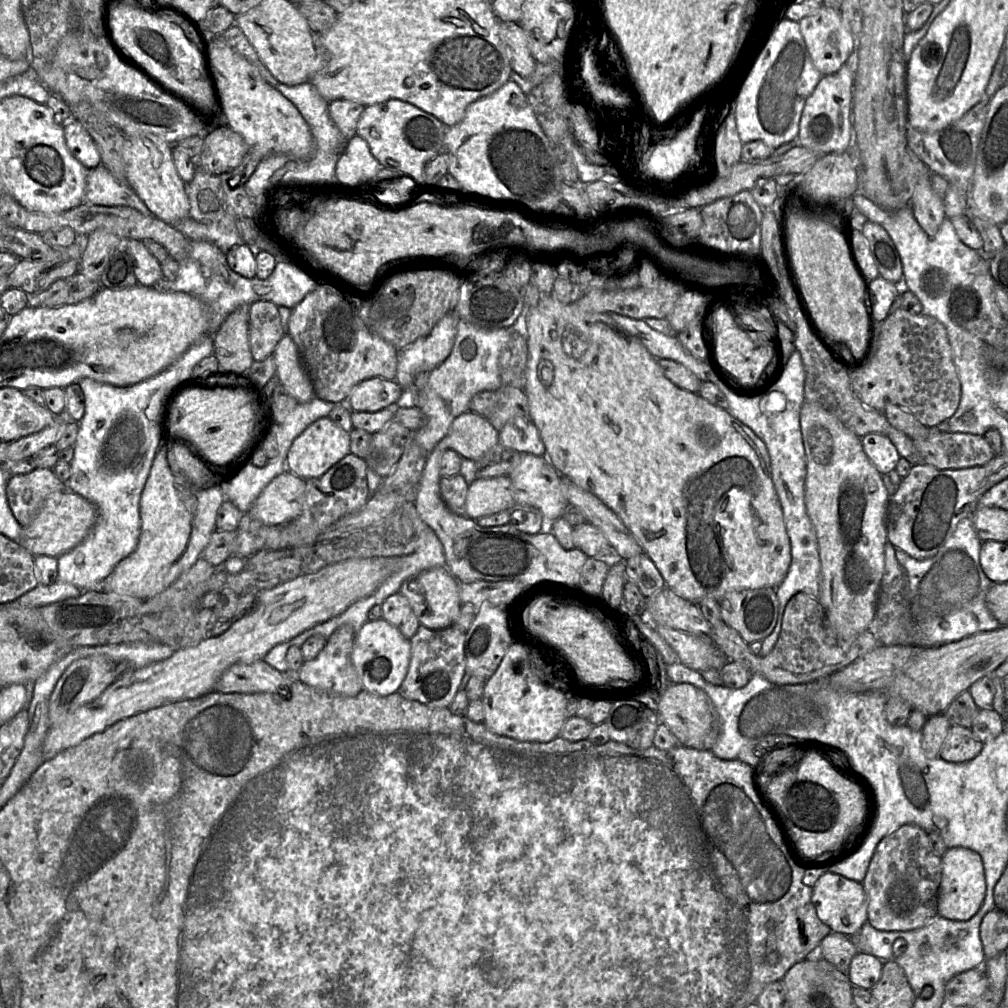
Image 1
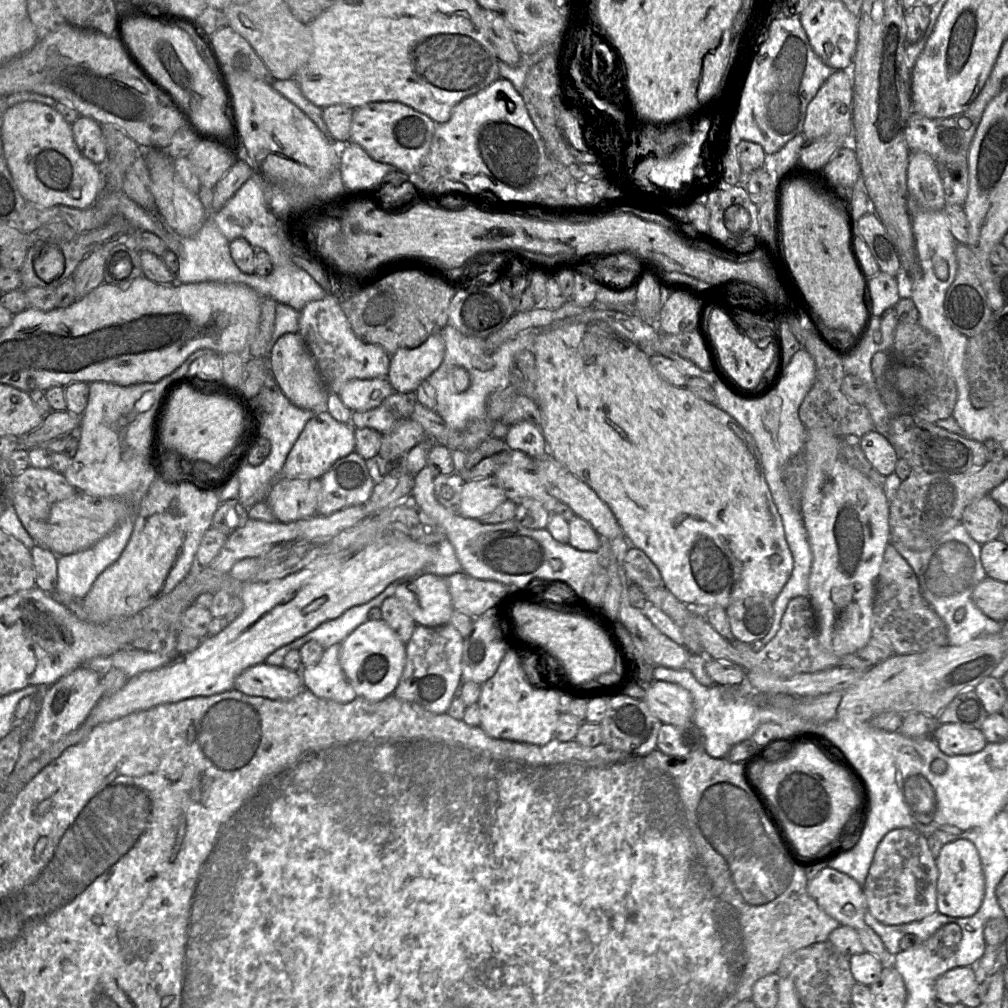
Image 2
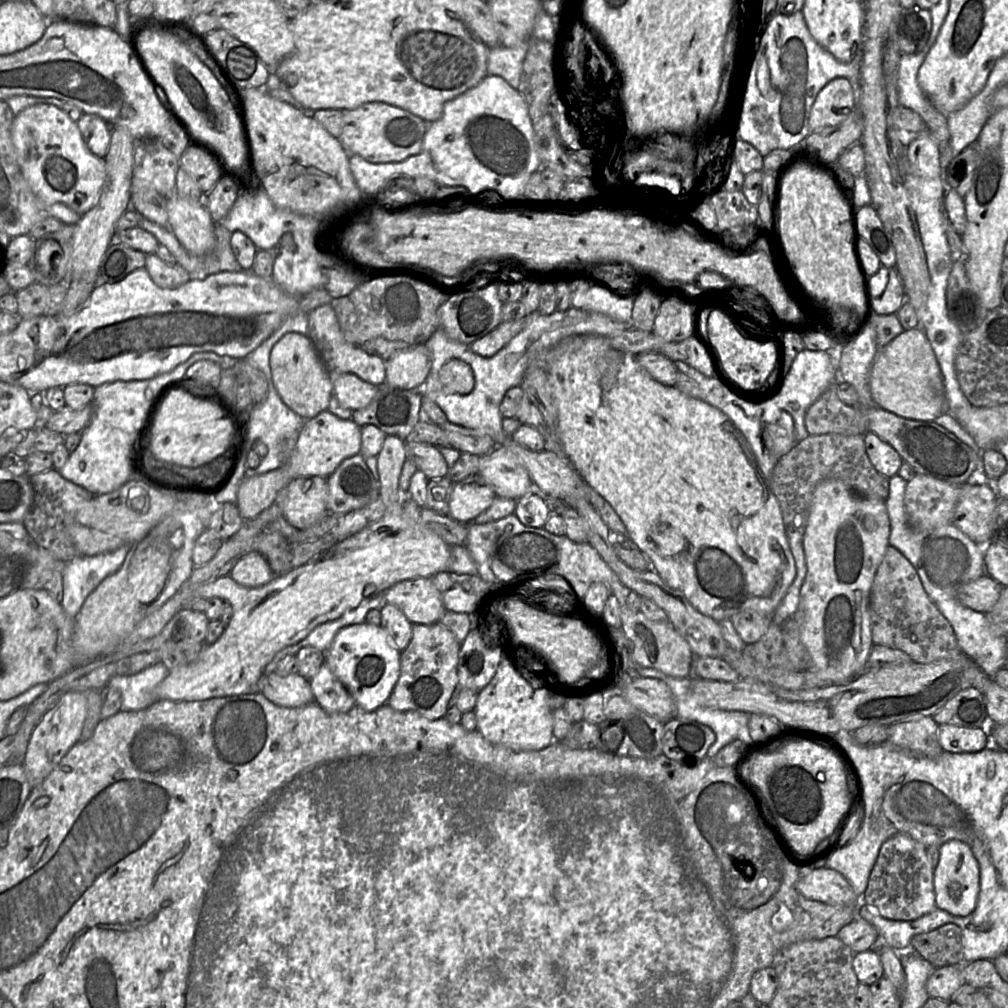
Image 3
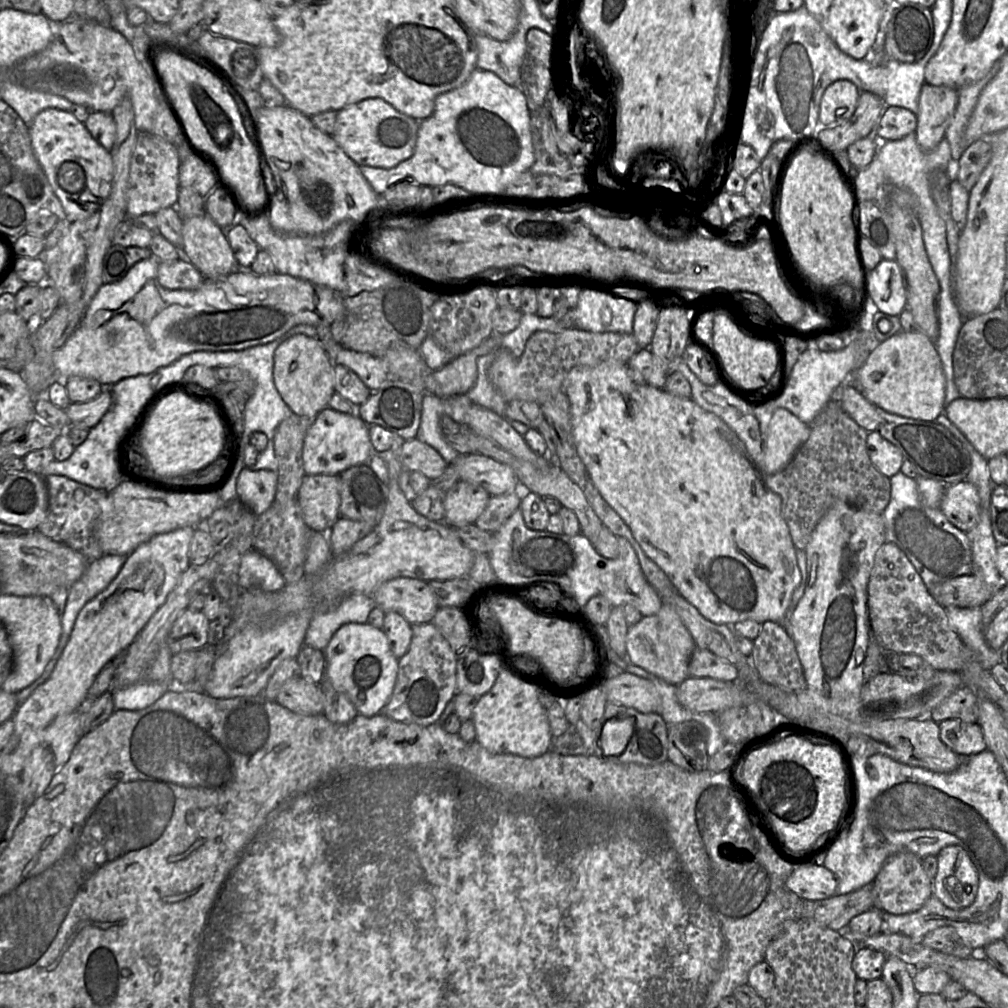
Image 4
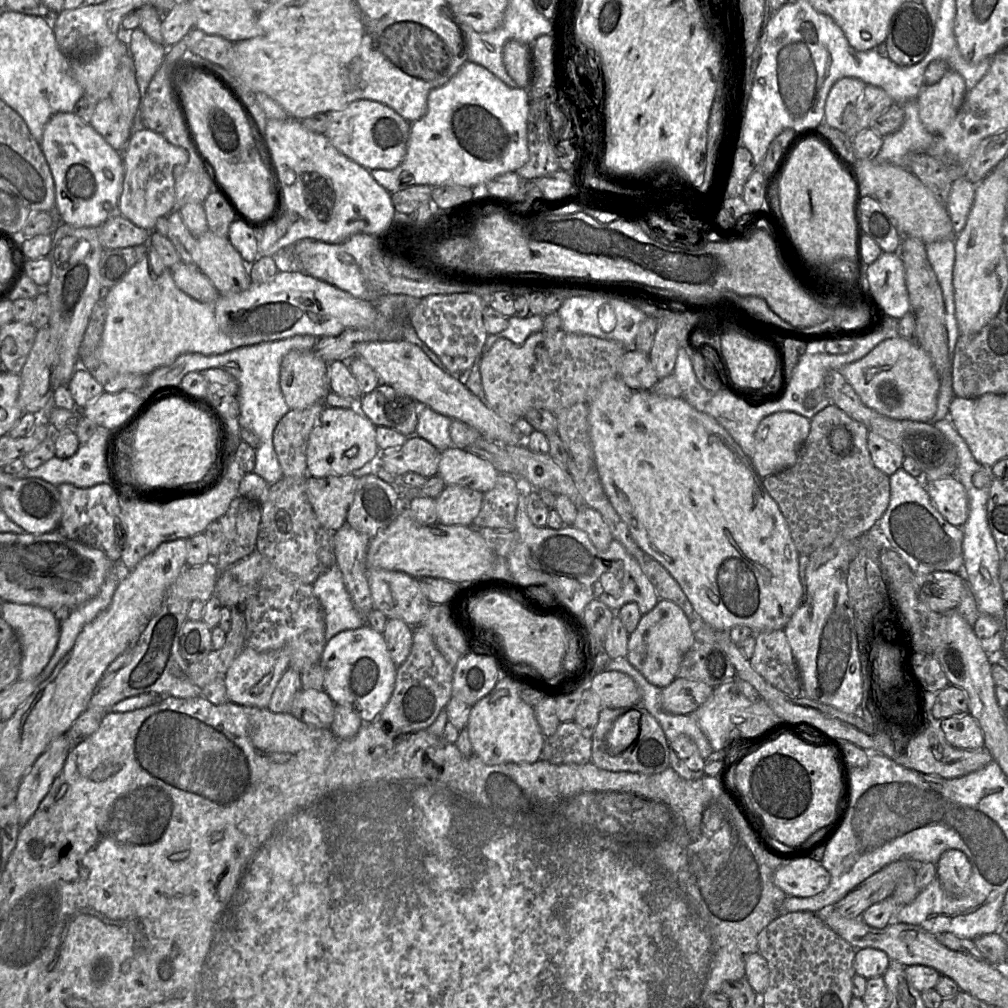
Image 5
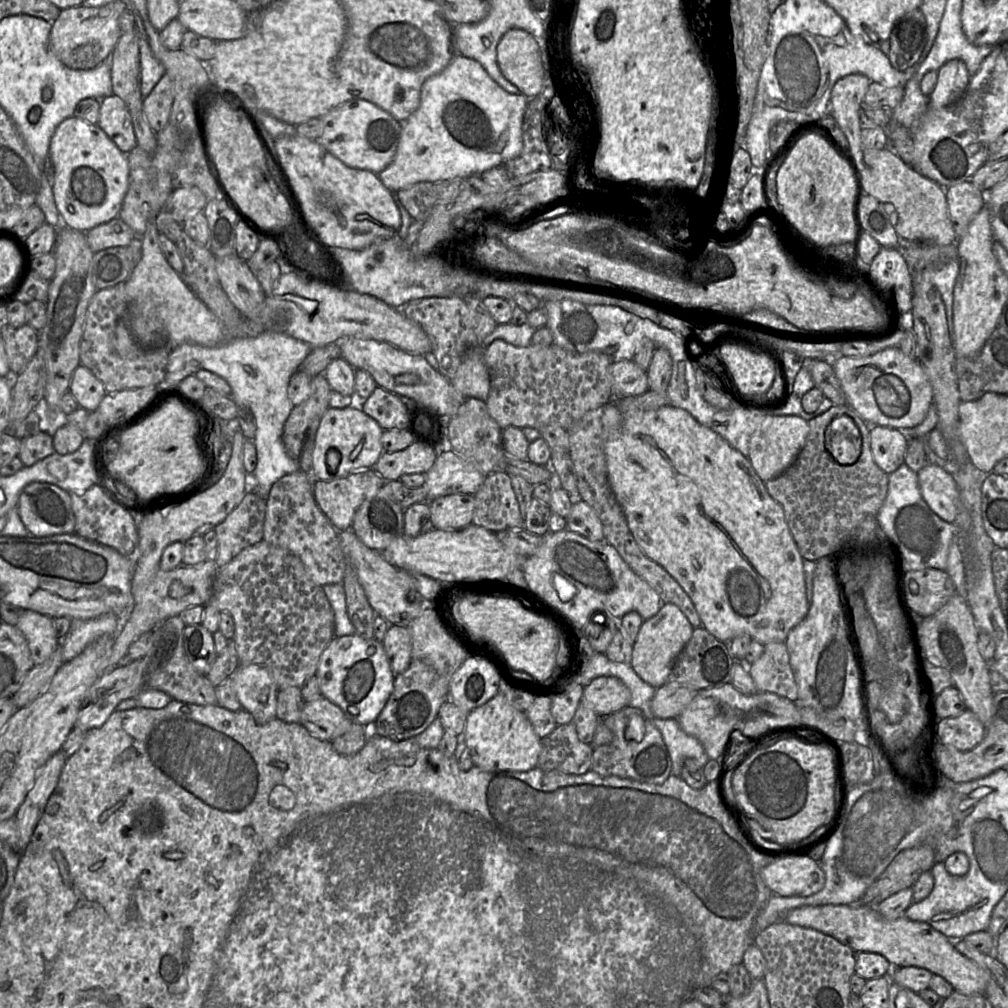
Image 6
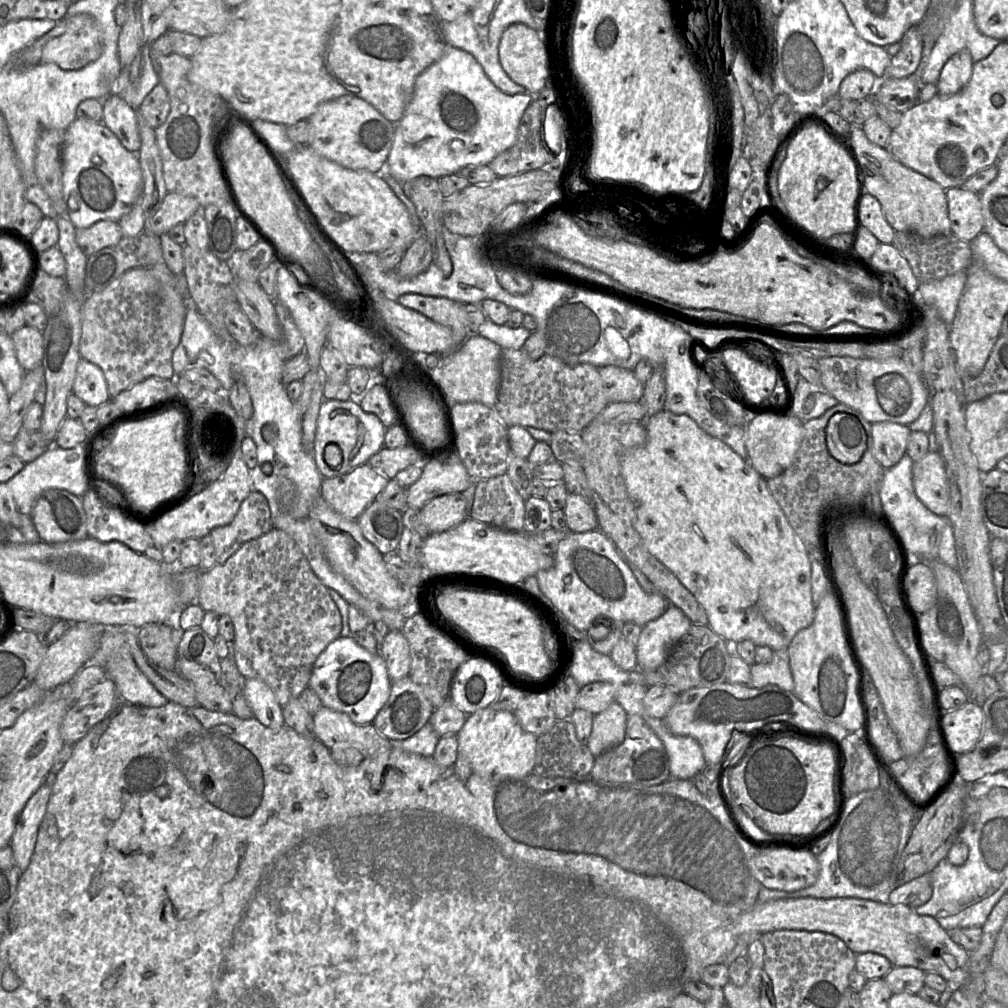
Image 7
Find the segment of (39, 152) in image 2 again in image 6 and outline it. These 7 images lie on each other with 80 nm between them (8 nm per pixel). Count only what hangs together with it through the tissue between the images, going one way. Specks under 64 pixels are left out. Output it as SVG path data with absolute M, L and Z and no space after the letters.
M75 115L63 120L50 140L48 164L51 167L55 203L68 227L87 232L119 216L128 189L129 164L126 154L115 145L97 123L89 123Z

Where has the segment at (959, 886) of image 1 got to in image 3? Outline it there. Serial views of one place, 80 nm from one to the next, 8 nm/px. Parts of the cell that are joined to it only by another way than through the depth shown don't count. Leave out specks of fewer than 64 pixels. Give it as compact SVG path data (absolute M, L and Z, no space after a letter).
M950 840L941 845L939 861L934 869L936 907L954 916L968 916L976 907L979 888L979 864L971 848L959 840Z

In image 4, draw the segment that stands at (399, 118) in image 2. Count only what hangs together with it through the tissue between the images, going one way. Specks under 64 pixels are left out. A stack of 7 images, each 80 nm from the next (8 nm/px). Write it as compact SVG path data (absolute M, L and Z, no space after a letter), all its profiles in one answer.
M368 98L338 111L331 136L358 166L393 168L414 153L418 130L418 120L401 113L383 99Z

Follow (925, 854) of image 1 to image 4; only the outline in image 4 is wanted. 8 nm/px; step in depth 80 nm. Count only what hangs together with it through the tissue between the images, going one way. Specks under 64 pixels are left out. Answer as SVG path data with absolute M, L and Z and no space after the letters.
M900 852L890 856L872 883L873 908L891 914L899 915L917 911L925 904L931 895L932 878L926 874L922 865L922 859L910 852Z

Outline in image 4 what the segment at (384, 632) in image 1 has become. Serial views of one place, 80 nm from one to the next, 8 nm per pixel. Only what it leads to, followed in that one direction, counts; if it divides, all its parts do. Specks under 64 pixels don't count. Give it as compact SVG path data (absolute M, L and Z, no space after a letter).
M368 623L342 625L323 650L326 660L325 679L347 696L358 714L371 717L381 713L389 701L398 675L398 660L391 651L382 629Z

